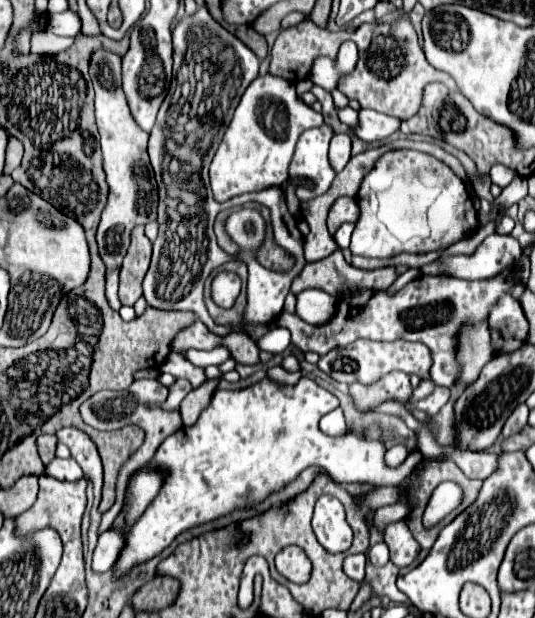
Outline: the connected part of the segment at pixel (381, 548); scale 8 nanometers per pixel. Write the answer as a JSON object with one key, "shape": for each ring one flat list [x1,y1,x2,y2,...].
{"shape":[[378,542,376,546,370,548,370,562,376,566,384,566,388,562,388,546,384,542]]}

